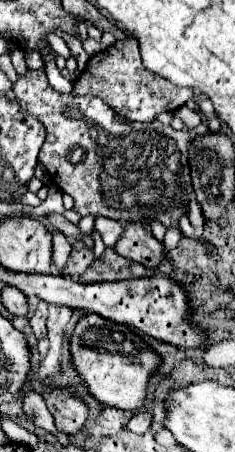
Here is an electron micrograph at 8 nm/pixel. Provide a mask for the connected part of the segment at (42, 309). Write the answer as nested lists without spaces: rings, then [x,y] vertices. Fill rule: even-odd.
[[[41,300],[37,304],[37,312],[31,316],[31,328],[33,328],[35,336],[37,336],[37,340],[47,338],[47,326],[45,326],[45,322],[47,322],[47,302]]]

